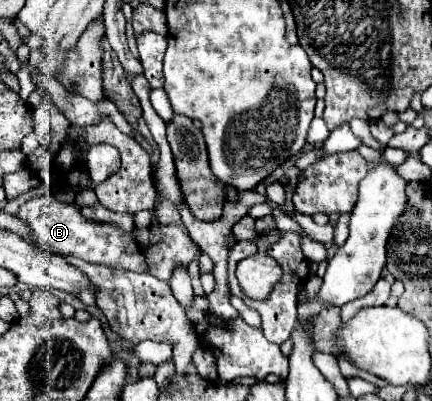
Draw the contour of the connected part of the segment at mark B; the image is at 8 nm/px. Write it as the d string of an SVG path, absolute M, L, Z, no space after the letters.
M43 195L27 201L17 213L19 219L27 221L35 235L35 245L45 253L71 253L91 263L105 263L111 267L123 267L135 273L151 273L163 281L169 281L171 271L177 263L189 265L197 245L191 241L187 231L177 227L147 227L133 229L131 233L119 231L115 225L101 225L81 217L75 205L59 203L53 195Z

